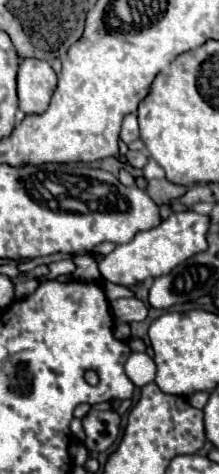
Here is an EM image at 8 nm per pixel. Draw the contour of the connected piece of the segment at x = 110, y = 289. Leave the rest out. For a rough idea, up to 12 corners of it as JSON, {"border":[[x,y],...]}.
{"border":[[104,284],[104,294],[108,300],[132,296],[128,288]]}

